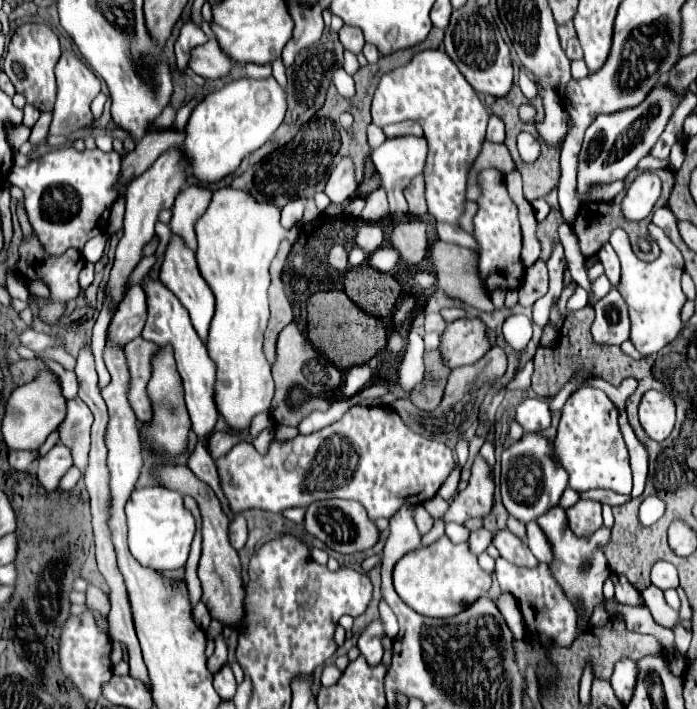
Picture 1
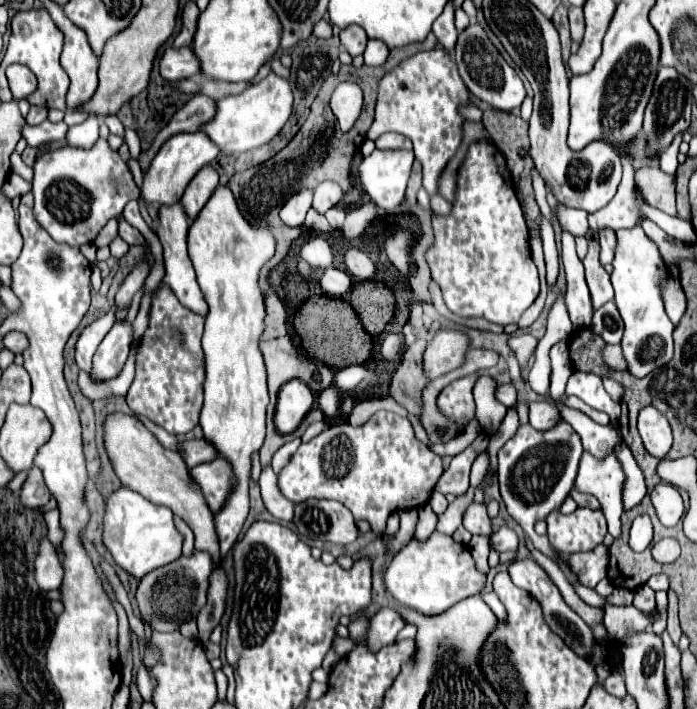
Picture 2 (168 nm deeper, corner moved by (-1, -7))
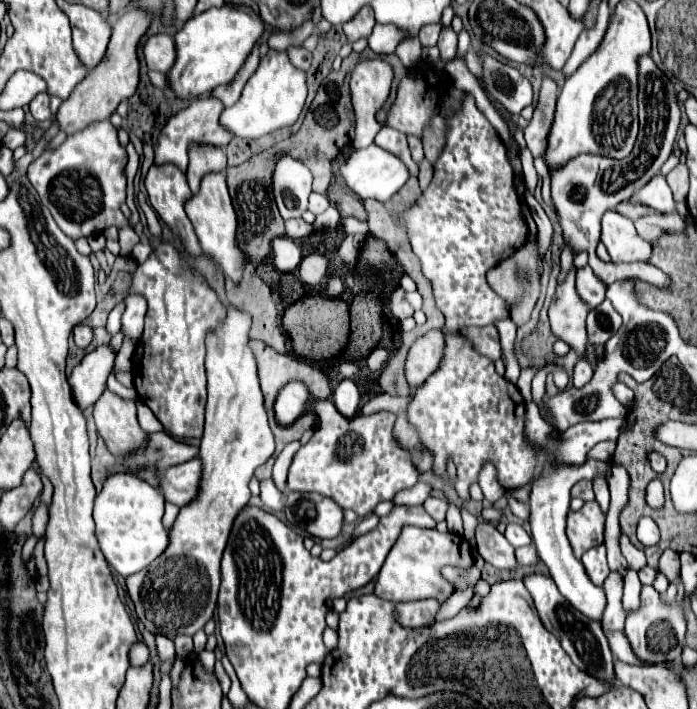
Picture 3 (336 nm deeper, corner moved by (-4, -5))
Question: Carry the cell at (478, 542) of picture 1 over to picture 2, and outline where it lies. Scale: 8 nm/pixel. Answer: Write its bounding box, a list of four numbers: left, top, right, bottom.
[492,527,518,551]

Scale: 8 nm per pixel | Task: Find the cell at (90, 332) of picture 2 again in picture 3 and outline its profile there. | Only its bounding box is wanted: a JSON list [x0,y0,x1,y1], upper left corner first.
[73,325,93,349]

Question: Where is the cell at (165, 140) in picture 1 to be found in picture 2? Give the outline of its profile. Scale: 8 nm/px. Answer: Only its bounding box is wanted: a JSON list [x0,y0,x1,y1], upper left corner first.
[140,95,216,169]

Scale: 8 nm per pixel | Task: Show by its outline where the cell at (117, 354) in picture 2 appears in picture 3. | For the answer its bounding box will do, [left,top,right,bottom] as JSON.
[69,343,117,409]

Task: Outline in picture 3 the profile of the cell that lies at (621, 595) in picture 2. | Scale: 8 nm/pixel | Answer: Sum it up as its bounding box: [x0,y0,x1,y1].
[523,573,615,681]

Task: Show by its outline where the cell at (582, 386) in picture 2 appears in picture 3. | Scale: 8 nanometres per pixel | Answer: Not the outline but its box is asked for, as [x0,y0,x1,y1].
[573,359,593,389]

